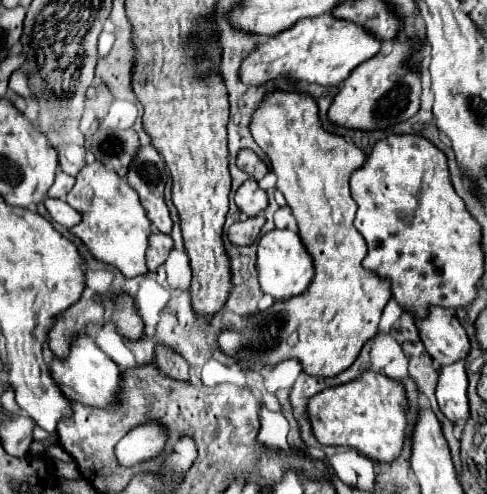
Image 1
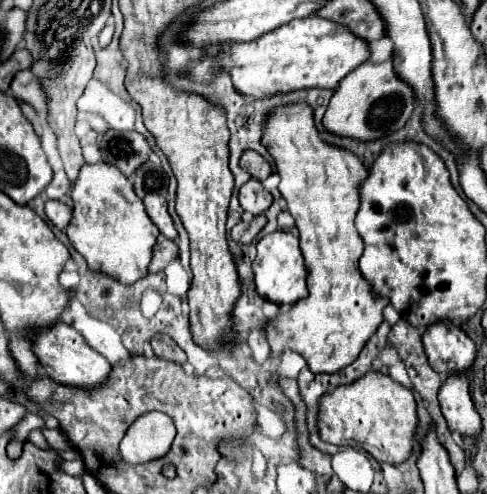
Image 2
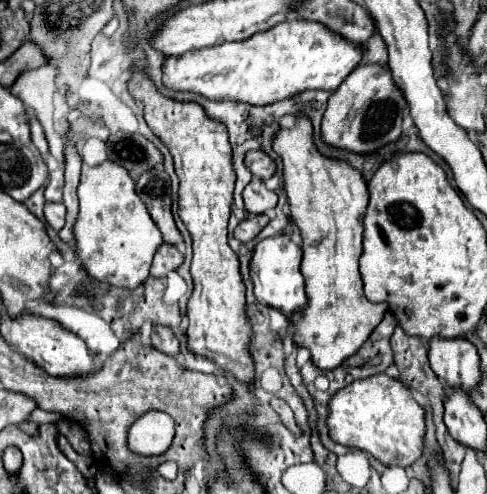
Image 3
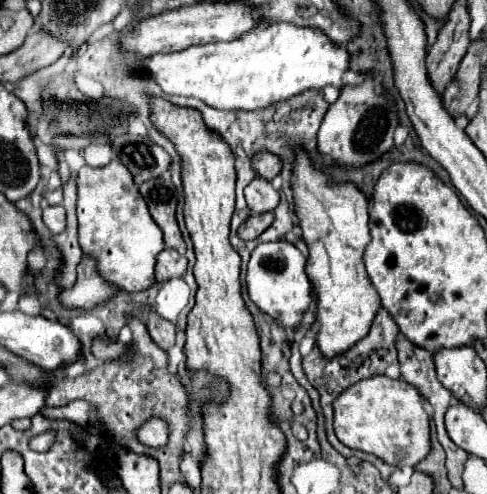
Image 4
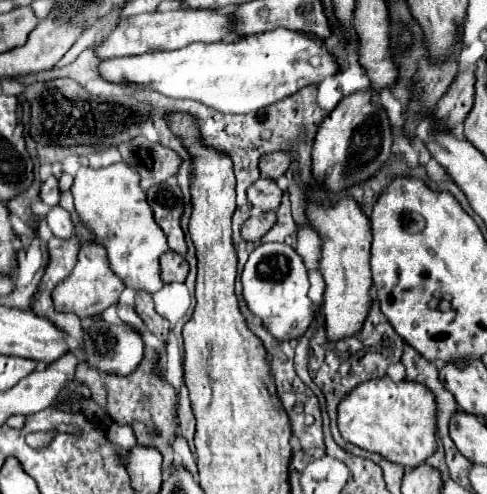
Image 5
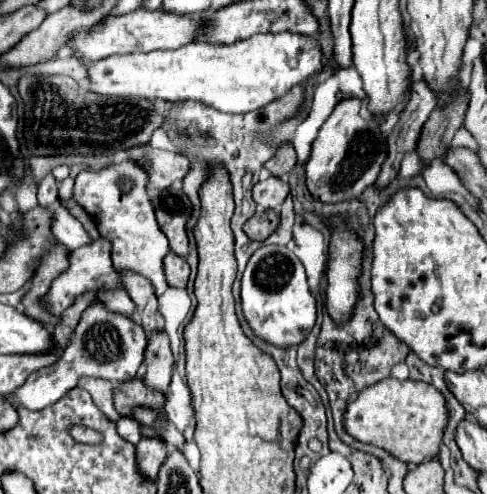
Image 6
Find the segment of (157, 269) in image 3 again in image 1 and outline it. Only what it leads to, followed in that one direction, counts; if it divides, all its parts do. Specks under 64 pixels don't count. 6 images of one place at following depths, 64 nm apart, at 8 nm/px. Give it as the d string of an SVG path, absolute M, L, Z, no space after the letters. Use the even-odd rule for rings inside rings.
M160 232L150 234L148 252L146 252L146 266L148 266L150 272L154 272L160 264L166 262L172 246L174 246L174 242L168 234L160 234Z

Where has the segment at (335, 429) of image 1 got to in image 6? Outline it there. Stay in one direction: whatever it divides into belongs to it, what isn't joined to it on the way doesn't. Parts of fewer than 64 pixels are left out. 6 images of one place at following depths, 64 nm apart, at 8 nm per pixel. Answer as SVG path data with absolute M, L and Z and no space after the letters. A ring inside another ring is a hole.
M384 378L380 384L372 384L372 388L366 388L360 396L348 402L344 412L344 430L364 444L384 448L406 464L420 464L438 454L446 420L448 410L444 396L434 386L426 382Z

